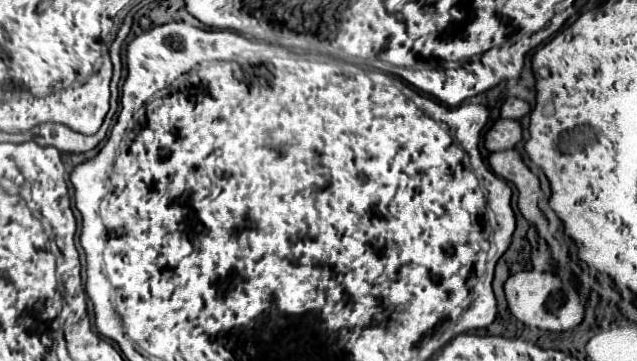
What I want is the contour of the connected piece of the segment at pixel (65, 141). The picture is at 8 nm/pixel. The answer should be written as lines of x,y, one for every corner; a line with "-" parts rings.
110,119
104,121
104,125
100,127
96,135
86,137
86,135
74,133
72,129
60,123
44,123
42,125
42,145
46,147
54,145
58,151
64,151
64,153
86,153
104,139
108,127
110,127

